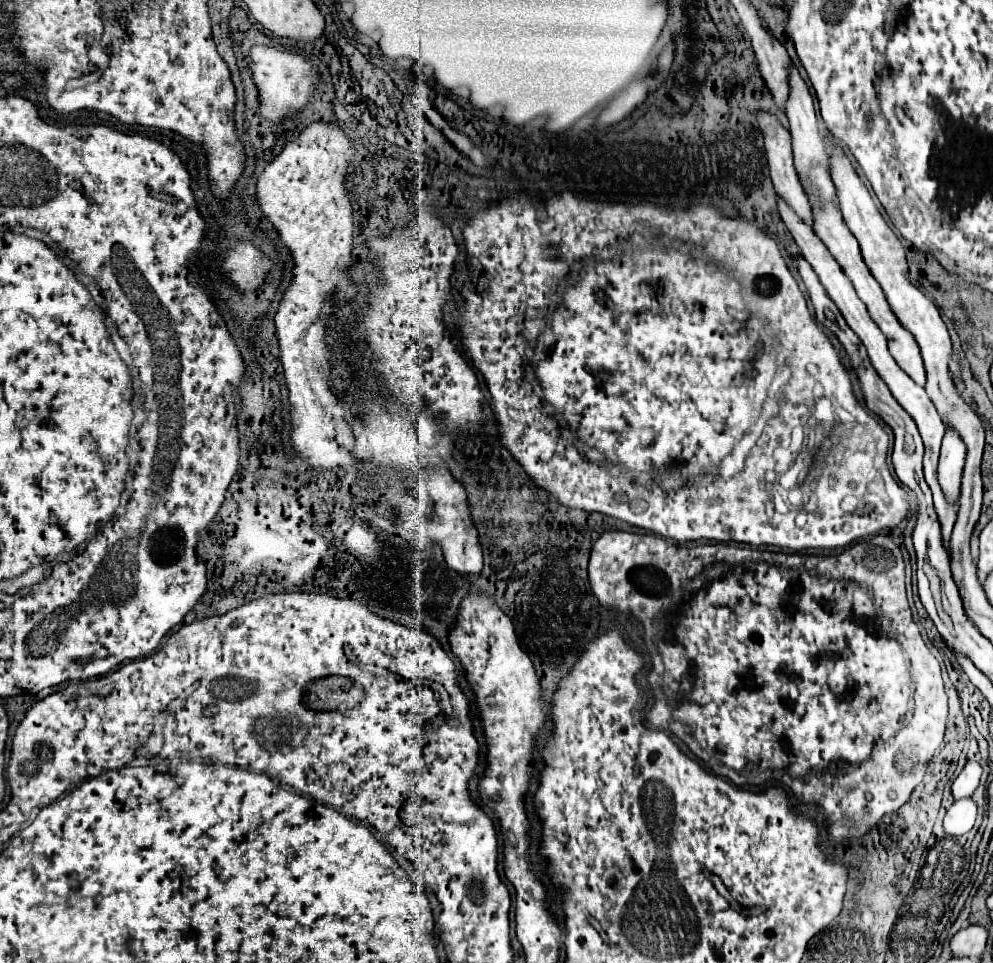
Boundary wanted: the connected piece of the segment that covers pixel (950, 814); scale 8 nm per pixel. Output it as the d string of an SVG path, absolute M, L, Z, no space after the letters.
M971 798L957 800L947 810L945 820L943 820L943 828L945 828L945 832L949 836L967 834L975 824L975 816L977 816L977 806L975 806L975 802Z

